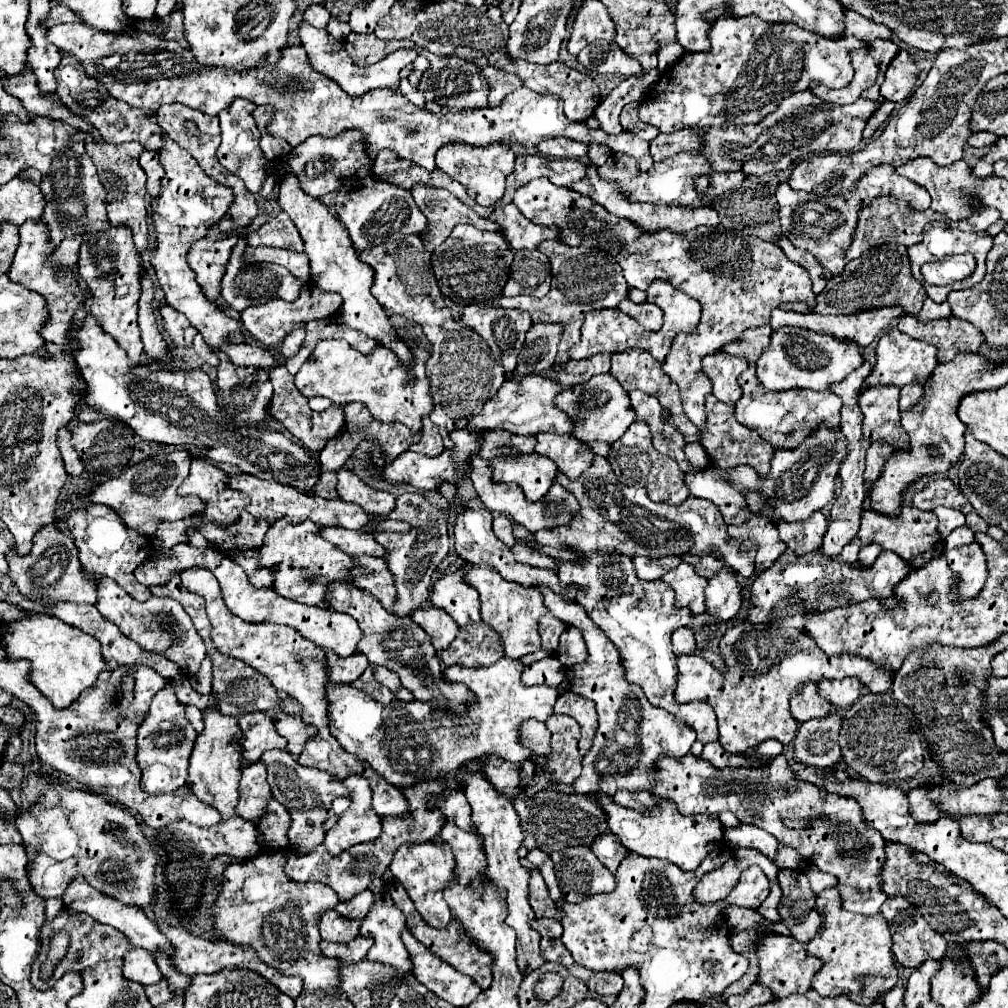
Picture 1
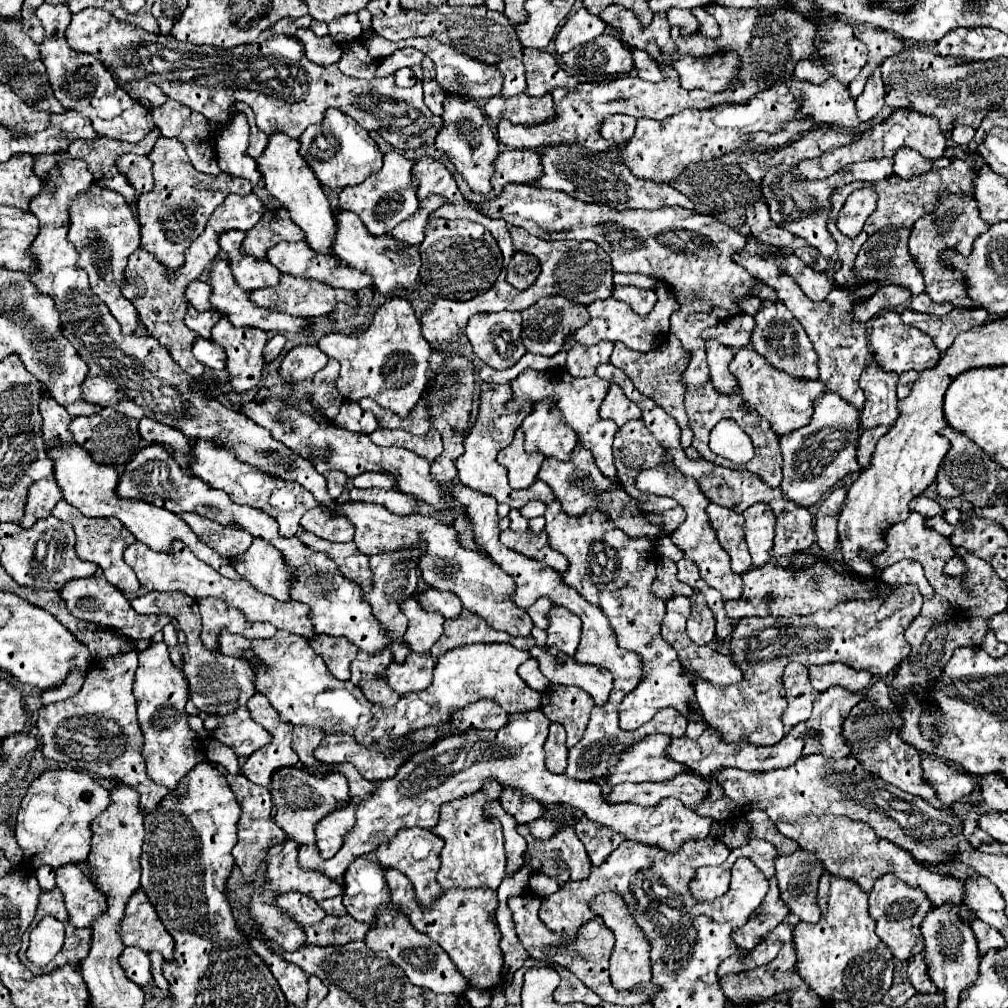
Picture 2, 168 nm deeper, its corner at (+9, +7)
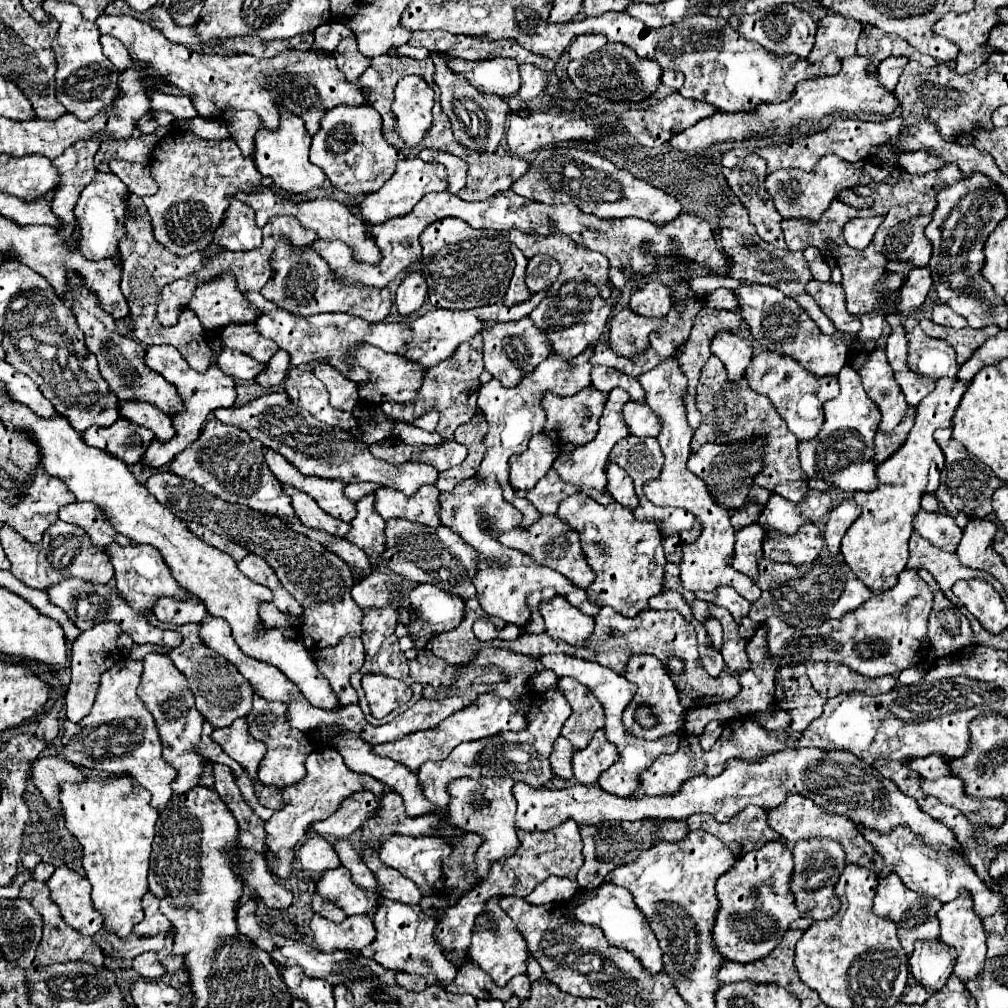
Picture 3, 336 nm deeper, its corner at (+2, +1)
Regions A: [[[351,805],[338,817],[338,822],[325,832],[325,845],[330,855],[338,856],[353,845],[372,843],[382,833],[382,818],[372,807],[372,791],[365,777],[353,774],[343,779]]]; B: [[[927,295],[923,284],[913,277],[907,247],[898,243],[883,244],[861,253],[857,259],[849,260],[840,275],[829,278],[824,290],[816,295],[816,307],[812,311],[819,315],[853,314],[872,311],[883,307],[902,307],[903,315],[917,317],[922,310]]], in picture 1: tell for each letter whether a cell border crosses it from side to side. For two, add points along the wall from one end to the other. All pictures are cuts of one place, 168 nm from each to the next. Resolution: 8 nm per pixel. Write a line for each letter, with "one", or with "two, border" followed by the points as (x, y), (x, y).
A: one
B: one

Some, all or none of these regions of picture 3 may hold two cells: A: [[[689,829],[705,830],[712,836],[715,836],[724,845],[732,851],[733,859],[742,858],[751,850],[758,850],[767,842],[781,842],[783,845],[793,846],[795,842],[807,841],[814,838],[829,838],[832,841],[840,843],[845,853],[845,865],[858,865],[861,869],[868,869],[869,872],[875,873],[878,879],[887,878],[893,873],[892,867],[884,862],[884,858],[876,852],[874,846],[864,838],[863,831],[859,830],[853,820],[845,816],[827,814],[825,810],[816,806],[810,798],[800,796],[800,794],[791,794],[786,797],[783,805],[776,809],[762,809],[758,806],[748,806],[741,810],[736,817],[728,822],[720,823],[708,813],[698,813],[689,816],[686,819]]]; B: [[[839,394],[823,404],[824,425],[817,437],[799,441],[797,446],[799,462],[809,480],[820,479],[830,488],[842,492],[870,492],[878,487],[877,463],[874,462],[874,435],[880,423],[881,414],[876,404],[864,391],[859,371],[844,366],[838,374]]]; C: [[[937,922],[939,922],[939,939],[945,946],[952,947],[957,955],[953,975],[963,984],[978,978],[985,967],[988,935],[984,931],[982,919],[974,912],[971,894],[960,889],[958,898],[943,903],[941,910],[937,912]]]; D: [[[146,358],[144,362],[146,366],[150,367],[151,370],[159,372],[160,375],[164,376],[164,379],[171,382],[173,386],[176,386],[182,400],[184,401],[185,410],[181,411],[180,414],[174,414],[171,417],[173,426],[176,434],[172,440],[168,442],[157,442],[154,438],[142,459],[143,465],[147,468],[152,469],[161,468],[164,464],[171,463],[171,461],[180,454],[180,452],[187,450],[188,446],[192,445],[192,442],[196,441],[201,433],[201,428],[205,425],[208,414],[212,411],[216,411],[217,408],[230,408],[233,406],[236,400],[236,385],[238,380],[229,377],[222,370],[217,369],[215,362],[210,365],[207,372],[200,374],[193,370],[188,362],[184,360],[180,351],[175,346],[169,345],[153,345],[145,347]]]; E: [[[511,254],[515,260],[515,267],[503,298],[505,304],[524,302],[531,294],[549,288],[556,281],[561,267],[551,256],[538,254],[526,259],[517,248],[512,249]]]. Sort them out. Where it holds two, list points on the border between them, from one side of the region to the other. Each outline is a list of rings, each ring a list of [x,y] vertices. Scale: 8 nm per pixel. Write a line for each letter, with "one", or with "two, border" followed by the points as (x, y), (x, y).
A: two, border (768, 810), (766, 812), (768, 824), (790, 845)
B: one
C: one
D: one
E: two, border (528, 259), (524, 282), (531, 293)

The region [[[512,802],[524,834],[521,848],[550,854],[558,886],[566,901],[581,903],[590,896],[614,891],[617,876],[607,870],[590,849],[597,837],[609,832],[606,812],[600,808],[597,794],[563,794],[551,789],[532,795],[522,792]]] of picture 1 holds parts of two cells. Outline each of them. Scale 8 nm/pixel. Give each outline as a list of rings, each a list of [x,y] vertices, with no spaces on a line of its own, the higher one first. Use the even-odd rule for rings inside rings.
[[[541,790],[537,794],[517,794],[512,801],[518,813],[524,838],[521,848],[539,849],[548,854],[573,846],[591,847],[601,834],[609,832],[606,812],[600,808],[597,794],[563,794],[556,790]]]
[[[589,847],[562,848],[562,851],[551,853],[550,858],[563,898],[570,903],[610,893],[618,884],[615,873],[607,870]]]

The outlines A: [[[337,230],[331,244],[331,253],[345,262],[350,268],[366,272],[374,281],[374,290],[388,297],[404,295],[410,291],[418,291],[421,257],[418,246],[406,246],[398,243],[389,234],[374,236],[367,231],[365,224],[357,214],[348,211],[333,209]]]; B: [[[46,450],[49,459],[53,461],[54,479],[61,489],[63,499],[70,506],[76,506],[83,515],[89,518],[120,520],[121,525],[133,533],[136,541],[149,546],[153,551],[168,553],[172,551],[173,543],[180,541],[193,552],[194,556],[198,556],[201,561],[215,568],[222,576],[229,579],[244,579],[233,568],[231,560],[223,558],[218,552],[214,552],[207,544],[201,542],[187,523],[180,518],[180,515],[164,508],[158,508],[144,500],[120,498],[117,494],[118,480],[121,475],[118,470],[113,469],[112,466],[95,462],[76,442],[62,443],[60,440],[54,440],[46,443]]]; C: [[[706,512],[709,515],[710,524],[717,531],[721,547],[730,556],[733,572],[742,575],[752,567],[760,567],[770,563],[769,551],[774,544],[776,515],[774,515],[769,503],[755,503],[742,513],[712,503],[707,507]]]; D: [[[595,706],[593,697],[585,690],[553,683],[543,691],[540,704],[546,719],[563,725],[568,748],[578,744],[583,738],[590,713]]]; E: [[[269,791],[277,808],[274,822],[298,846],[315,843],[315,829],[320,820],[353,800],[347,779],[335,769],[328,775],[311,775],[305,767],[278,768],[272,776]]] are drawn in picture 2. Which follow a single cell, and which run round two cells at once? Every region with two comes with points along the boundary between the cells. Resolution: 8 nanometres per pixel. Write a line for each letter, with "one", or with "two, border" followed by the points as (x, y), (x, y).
A: one
B: one
C: two, border (742, 513), (742, 529), (752, 566)
D: one
E: one

